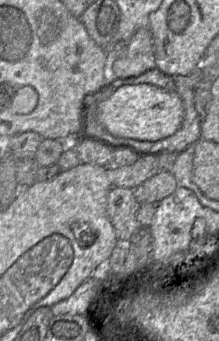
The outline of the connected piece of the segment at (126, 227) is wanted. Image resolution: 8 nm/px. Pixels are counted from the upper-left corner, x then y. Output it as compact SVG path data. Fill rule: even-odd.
M112 187L107 199L107 214L119 241L129 241L140 228L137 212L140 208L133 189Z

